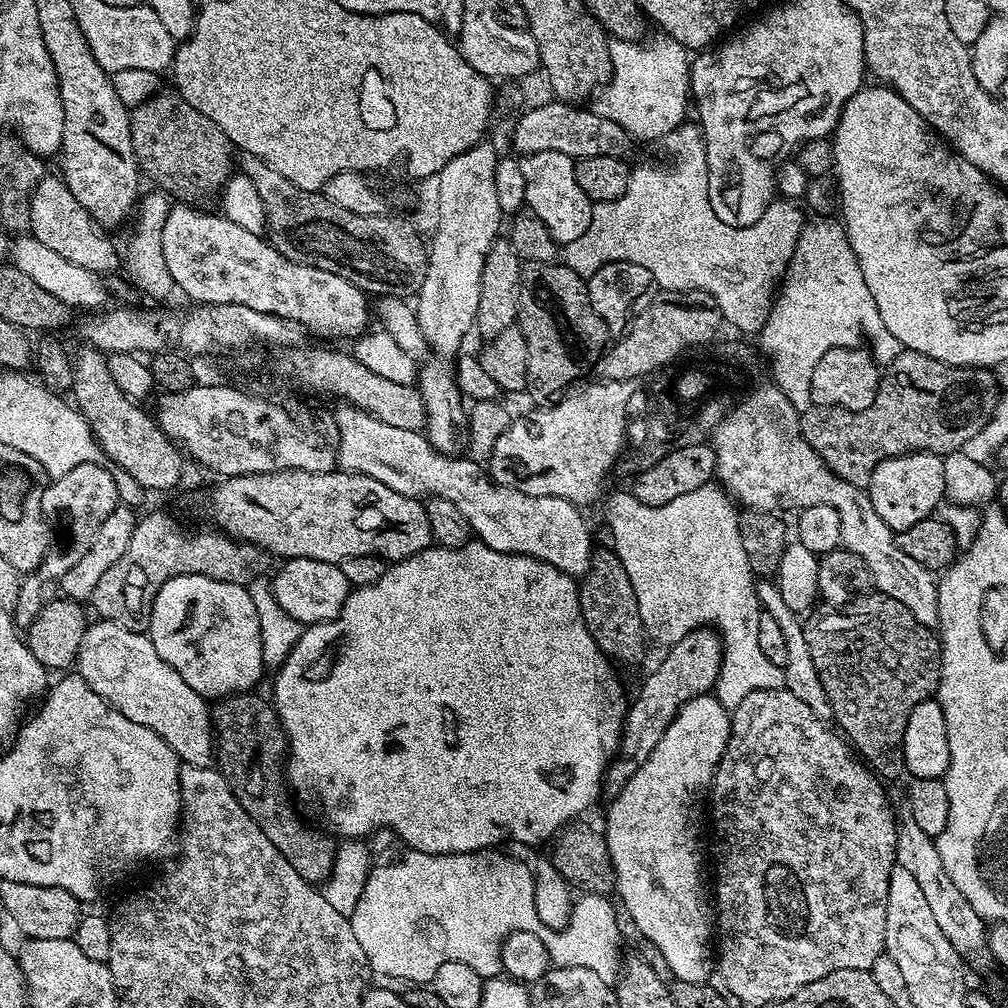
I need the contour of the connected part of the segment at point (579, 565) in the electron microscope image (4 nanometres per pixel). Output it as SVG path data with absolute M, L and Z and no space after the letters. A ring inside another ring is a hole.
M340 406L337 412L334 412L334 419L336 421L336 428L340 432L340 442L338 445L338 464L343 471L346 472L360 472L363 476L374 478L378 482L382 482L386 486L390 486L390 490L398 490L398 494L403 496L410 496L413 498L428 498L437 496L438 498L446 498L450 502L454 502L458 506L458 510L462 510L462 518L466 518L469 529L474 533L475 539L479 543L490 546L499 552L516 552L520 556L533 556L536 560L546 562L550 566L554 566L558 571L563 572L565 577L575 578L583 577L584 573L588 571L590 562L592 561L592 554L594 551L594 537L590 531L590 525L584 521L584 516L577 505L572 504L569 500L563 500L557 496L531 496L525 492L520 492L517 488L510 488L506 484L498 484L491 479L483 467L480 468L475 459L467 458L468 460L456 460L451 455L443 455L436 451L425 435L420 432L411 432L410 430L398 430L398 426L386 426L386 422L382 422L378 418L374 418L369 412L363 412L361 408L354 408L351 406Z

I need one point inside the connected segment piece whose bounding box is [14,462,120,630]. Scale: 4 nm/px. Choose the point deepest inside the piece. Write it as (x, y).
(78, 502)

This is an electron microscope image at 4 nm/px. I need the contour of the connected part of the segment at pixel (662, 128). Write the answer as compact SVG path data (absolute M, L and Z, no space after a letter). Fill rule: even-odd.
M618 39L609 43L612 77L595 97L594 110L602 118L618 122L618 126L625 128L629 137L638 136L642 140L660 142L685 123L687 116L684 115L690 112L690 80L685 73L684 76L680 73L670 53L644 43Z

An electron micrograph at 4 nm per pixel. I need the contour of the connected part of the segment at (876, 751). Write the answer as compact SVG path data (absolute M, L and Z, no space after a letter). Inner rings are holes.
M868 590L835 610L824 611L828 612L809 615L803 625L810 659L814 661L814 670L818 670L822 690L826 690L826 698L832 707L831 719L836 720L835 727L877 777L885 781L895 776L903 777L906 772L904 735L906 722L910 722L910 710L914 710L918 702L933 699L940 689L941 641L933 629L922 626L902 602L896 602L885 592Z

